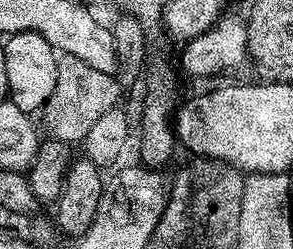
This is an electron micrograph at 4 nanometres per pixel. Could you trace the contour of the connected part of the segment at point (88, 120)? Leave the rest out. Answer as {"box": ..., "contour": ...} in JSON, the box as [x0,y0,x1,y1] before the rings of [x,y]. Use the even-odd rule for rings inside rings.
{"box":[41,57,120,143],"contour":[[[60,57],[57,68],[57,84],[41,111],[44,126],[42,129],[44,131],[47,129],[46,133],[57,139],[58,142],[82,143],[89,128],[93,128],[93,123],[103,113],[116,109],[120,105],[119,80],[114,74],[106,74],[85,64],[85,60]]]}

